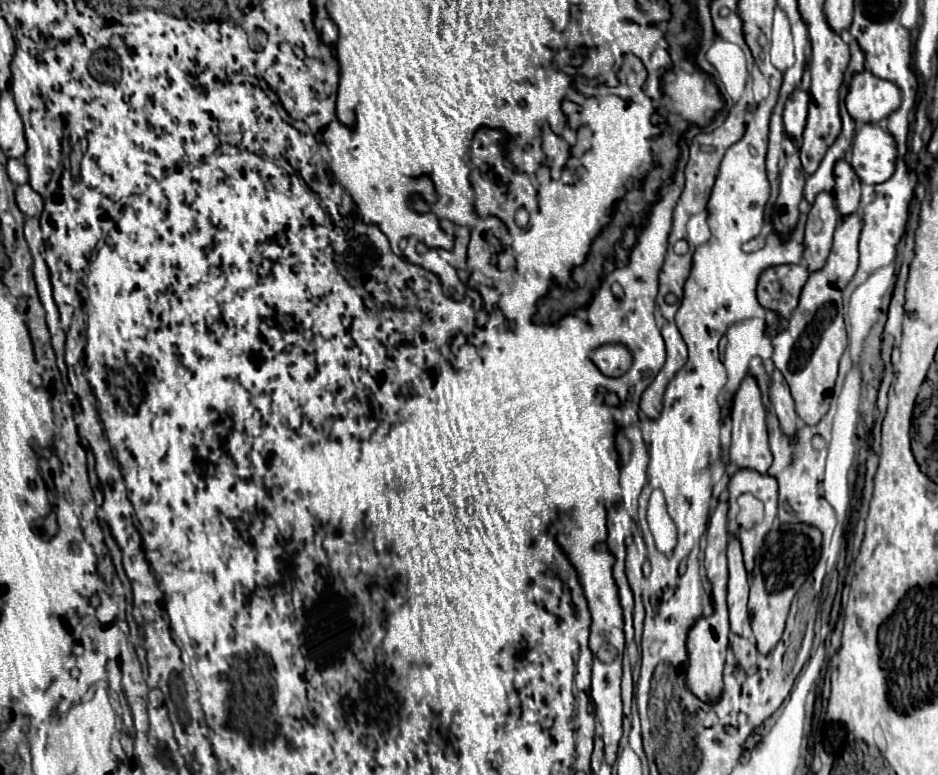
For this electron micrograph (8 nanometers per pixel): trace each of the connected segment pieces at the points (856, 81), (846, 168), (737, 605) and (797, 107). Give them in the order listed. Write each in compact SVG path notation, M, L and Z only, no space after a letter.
M870 70L852 76L846 96L846 108L858 122L878 122L894 112L902 102L902 90L890 80L882 80Z
M844 158L836 162L834 166L834 178L836 178L836 188L834 188L834 198L836 198L836 208L840 214L852 214L858 210L860 202L860 178L854 174L854 168L850 162Z
M736 536L728 542L728 612L730 612L730 628L734 634L742 636L742 626L748 620L748 594L750 594L750 580L748 570L742 558L742 546Z
M794 90L784 106L784 126L790 140L800 146L802 132L806 126L806 110L808 110L808 94L802 90Z

